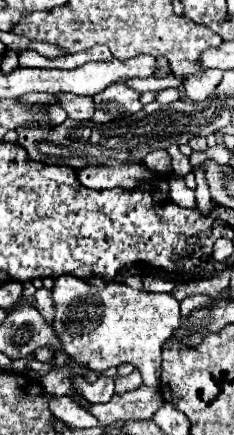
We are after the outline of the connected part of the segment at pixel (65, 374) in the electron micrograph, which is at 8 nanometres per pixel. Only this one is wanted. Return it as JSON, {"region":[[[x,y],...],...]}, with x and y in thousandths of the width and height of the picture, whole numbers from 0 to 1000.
{"region":[[[308,630],[256,634],[231,648],[222,662],[222,690],[231,690],[231,736],[222,754],[239,772],[265,786],[265,809],[316,832],[299,841],[239,841],[222,846],[171,883],[222,901],[222,910],[316,910],[316,920],[350,933],[376,938],[385,924],[350,915],[350,906],[308,887],[316,864],[359,864],[376,851],[393,855],[444,855],[462,846],[496,846],[530,832],[564,837],[573,846],[598,851],[615,869],[615,887],[667,892],[684,878],[684,832],[692,832],[692,791],[744,772],[752,754],[769,754],[769,699],[735,676],[641,676],[624,667],[573,667],[530,653],[444,653],[444,644],[342,644]]]}

